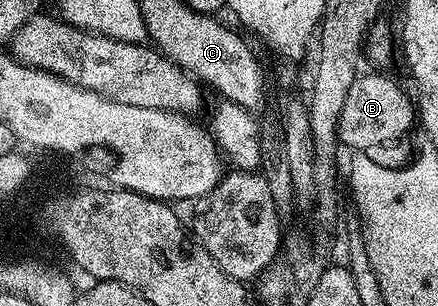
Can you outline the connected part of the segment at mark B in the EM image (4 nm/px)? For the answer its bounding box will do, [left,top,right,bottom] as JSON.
[338,72,416,152]

